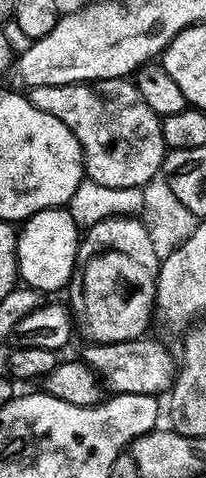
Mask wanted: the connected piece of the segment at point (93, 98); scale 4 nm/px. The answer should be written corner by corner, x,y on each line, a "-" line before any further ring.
131,80
34,87
30,90
30,100
34,107
38,107
38,111
46,111
46,115
62,119
62,123
66,123
66,127
74,131
74,139
78,139
84,152
84,171
87,180
102,184
104,187
139,189
161,172
166,152
160,126
162,118
144,102

